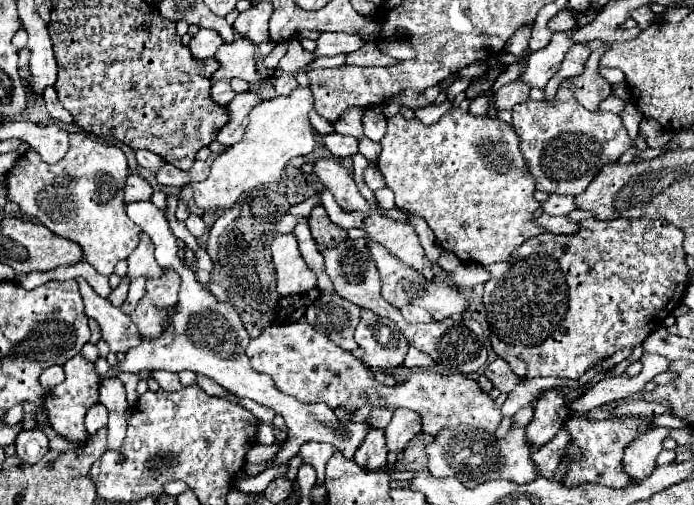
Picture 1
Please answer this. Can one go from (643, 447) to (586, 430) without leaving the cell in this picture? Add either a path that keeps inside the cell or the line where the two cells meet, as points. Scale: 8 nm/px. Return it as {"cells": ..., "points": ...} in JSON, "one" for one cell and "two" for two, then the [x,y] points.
{"cells":"two","points":[[638,482],[628,473],[625,473],[625,470],[622,468],[624,450],[632,440],[636,440],[645,429],[652,426]]}

